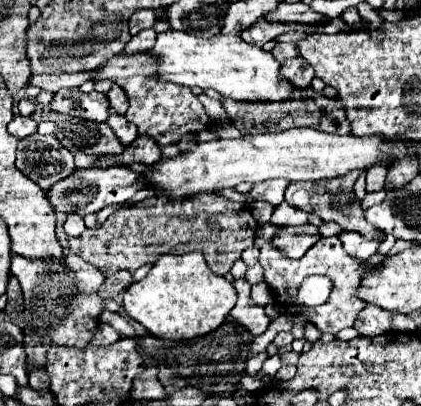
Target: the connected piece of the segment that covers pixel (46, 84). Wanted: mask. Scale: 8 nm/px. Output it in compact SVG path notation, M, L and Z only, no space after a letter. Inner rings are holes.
M62 73L62 75L36 75L30 79L30 85L36 85L44 91L58 91L62 87L78 87L80 83L88 81L90 79L90 73L74 73L74 75L68 75L68 73Z

